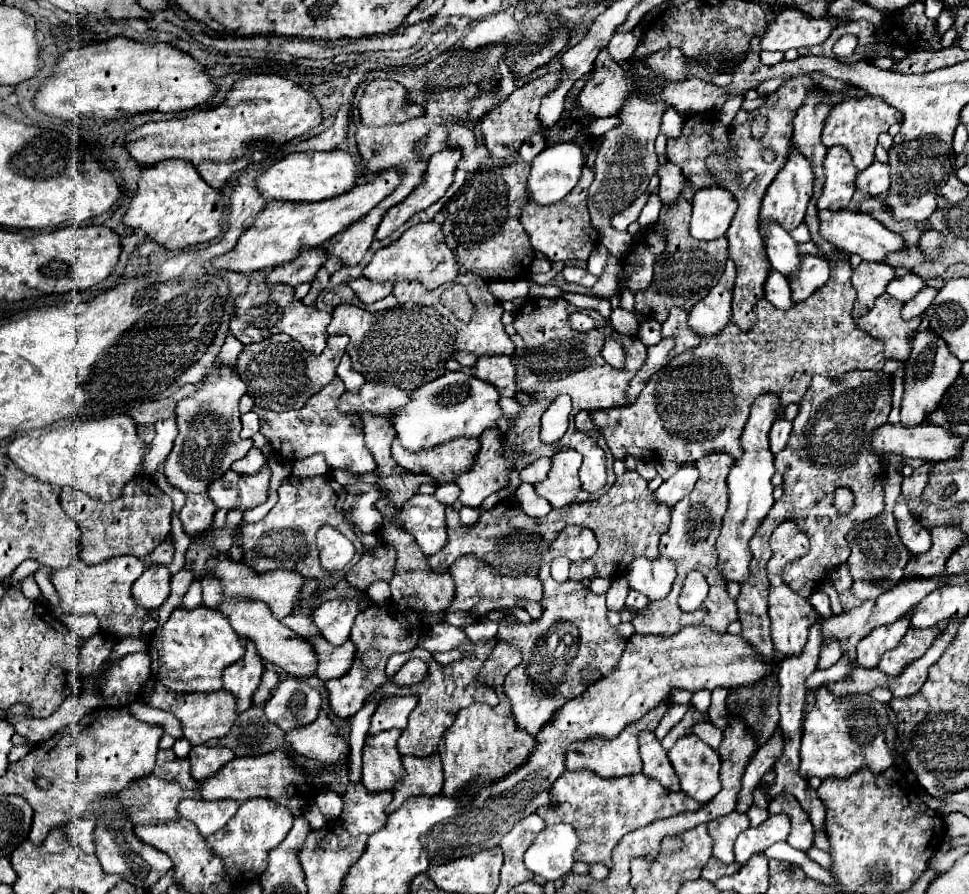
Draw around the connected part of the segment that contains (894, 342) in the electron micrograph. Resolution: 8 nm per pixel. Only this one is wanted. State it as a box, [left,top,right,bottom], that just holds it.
[856,294,922,360]

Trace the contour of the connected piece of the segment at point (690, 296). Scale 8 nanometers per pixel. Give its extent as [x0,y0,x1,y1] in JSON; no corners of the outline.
[636,196,728,324]

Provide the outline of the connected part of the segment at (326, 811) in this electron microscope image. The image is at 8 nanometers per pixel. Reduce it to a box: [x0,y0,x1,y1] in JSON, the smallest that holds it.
[316,790,342,820]

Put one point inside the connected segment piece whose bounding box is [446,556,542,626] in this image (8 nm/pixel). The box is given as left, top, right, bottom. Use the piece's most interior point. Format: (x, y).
(480, 588)

